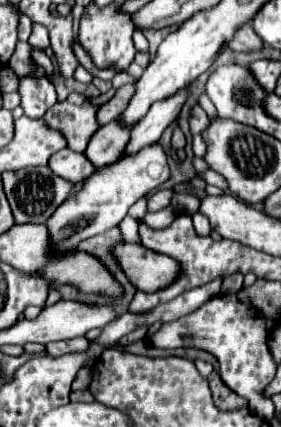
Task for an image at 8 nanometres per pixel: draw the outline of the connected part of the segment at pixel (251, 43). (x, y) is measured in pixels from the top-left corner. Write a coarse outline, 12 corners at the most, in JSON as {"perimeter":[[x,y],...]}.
{"perimeter":[[247,22],[233,34],[229,48],[245,52],[263,48]]}

